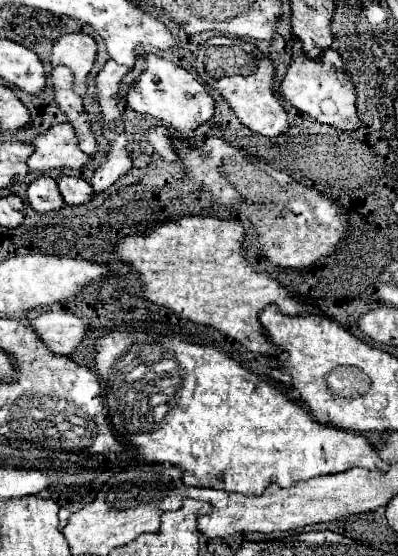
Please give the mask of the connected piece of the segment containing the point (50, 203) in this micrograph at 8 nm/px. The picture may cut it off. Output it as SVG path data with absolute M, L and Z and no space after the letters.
M40 176L28 186L28 202L40 214L64 208L64 200L58 190L58 184L48 176Z

